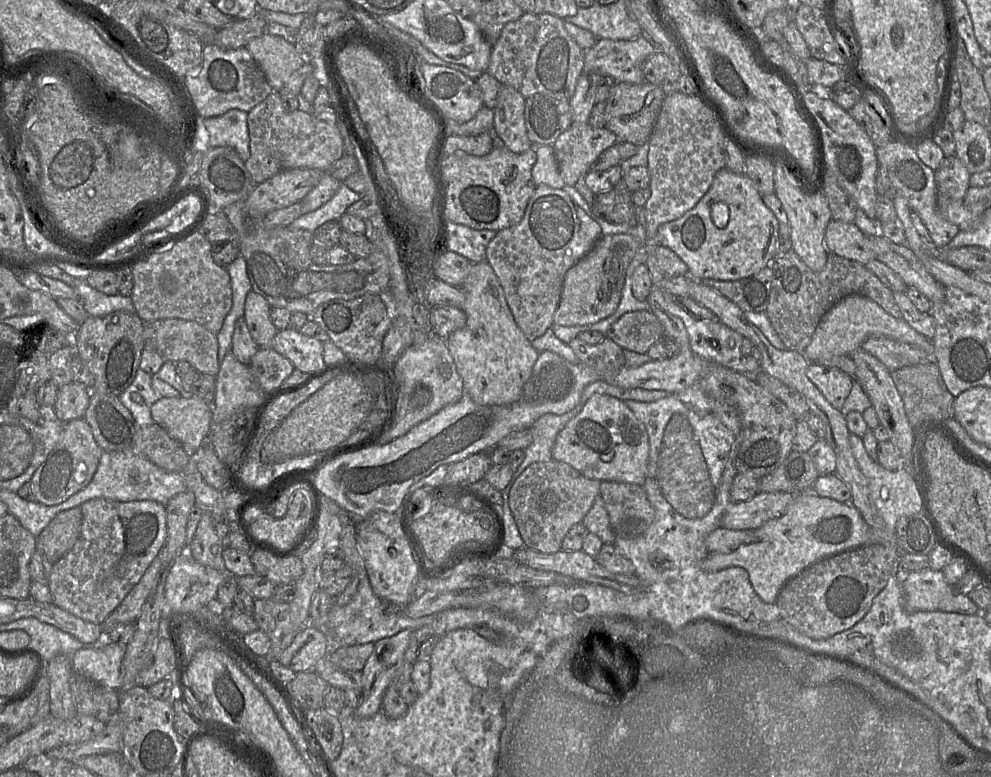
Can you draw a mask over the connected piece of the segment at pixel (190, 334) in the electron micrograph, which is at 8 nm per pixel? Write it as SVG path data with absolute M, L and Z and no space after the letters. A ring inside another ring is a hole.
M162 319L144 323L144 348L156 351L166 362L186 361L198 373L215 376L219 372L217 336L194 321Z

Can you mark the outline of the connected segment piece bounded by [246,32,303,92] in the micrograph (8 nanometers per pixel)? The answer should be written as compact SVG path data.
M264 33L246 48L263 71L273 92L279 92L291 74L303 65L303 55L280 36Z

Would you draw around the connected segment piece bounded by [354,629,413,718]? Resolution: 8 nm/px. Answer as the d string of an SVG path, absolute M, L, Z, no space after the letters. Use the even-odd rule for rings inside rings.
M405 629L375 642L374 651L362 669L362 702L354 710L356 716L368 718L382 710L383 695L403 665L412 634L413 630Z

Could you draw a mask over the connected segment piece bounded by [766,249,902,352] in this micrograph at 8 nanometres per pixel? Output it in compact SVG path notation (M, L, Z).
M791 249L783 257L772 259L768 266L773 269L773 279L766 314L787 350L804 352L823 316L841 299L851 294L863 295L879 304L891 316L902 318L893 291L857 261L828 252L824 268L813 271Z

